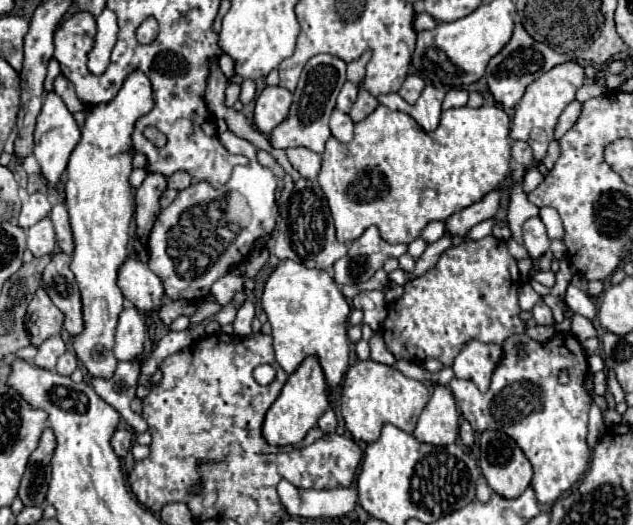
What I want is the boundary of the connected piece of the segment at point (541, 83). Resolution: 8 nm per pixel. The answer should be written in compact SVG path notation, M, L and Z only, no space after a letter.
M575 61L561 63L561 65L553 67L551 71L543 73L537 81L533 81L527 87L521 103L515 107L515 117L513 117L513 127L511 127L511 139L521 139L521 141L529 143L529 147L533 149L533 159L537 163L545 161L547 147L549 147L549 141L553 139L559 115L575 99L575 93L577 93L579 87L583 87L585 79L587 79L585 77L585 69L579 63L575 63Z

